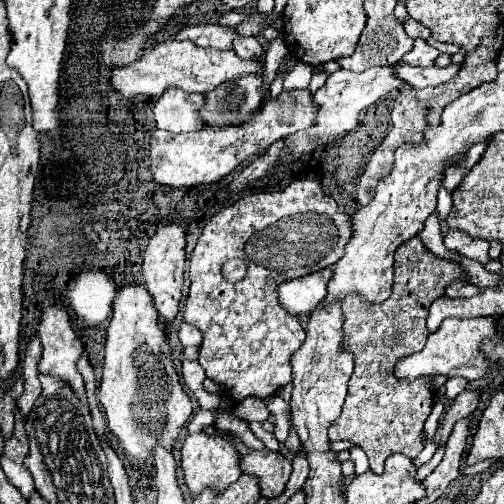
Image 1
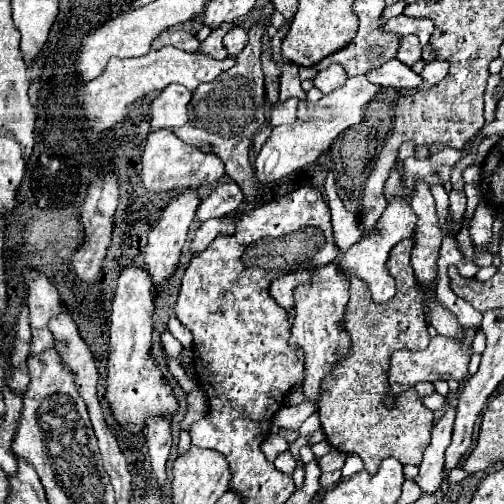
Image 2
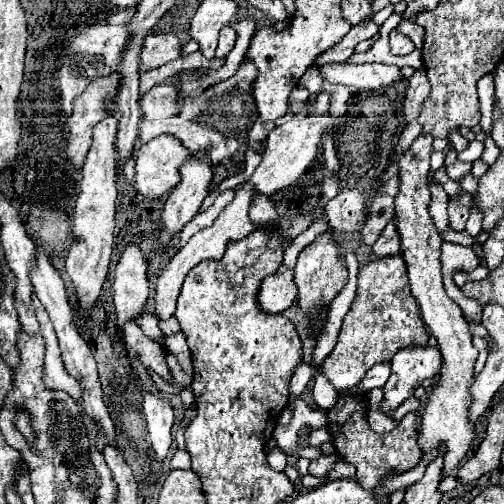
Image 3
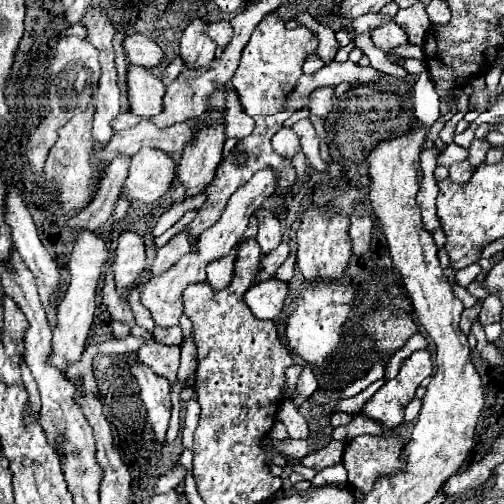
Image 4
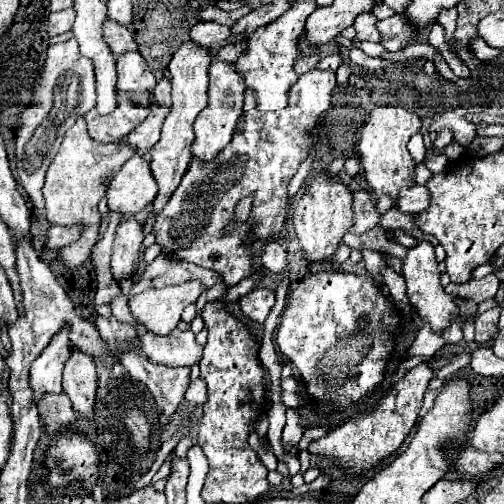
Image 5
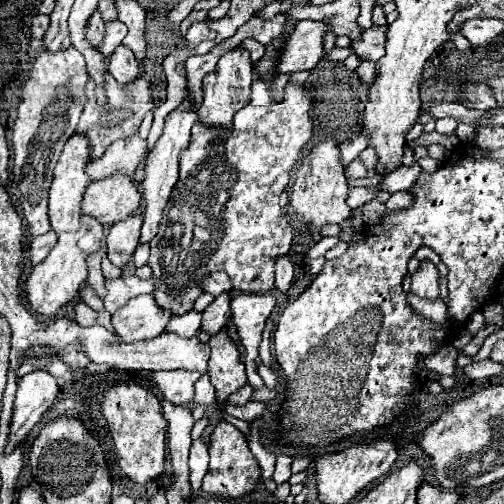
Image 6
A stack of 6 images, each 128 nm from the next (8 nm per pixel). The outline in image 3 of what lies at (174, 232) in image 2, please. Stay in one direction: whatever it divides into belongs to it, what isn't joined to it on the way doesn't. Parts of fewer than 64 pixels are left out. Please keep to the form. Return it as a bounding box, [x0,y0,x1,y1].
[160,154,212,244]

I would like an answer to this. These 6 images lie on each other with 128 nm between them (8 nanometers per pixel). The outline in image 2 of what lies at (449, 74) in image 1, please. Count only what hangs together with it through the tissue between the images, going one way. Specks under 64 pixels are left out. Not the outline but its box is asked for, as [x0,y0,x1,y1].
[366,58,422,90]

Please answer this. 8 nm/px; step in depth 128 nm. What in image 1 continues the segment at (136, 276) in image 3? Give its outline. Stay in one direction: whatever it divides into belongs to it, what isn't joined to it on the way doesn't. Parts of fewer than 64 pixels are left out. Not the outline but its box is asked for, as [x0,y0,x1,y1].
[98,284,192,460]

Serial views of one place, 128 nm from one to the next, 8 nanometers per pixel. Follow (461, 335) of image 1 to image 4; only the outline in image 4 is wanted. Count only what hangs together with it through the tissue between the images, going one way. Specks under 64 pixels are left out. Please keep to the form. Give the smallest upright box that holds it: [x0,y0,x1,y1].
[362,350,432,430]

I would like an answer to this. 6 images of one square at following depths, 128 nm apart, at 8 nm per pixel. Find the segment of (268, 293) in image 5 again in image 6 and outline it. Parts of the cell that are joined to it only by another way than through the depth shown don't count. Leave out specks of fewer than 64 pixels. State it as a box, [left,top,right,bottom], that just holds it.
[230,294,276,390]

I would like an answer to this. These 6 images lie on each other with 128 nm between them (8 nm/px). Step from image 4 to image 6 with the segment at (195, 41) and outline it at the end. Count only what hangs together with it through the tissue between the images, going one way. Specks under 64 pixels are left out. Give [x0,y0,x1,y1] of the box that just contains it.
[140,98,198,244]

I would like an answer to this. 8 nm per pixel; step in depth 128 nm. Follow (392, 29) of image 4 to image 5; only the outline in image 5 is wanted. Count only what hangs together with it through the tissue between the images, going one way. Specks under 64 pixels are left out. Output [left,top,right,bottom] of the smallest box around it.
[354,12,380,42]

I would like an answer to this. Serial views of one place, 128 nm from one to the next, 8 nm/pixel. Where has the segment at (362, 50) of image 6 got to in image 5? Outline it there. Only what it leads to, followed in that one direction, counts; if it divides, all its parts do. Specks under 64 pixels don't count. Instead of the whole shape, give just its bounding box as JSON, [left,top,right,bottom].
[376,14,418,52]

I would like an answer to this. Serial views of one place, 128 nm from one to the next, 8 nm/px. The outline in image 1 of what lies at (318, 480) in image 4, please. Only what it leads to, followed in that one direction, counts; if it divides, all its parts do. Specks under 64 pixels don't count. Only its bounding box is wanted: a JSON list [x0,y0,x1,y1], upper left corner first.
[350,448,368,476]

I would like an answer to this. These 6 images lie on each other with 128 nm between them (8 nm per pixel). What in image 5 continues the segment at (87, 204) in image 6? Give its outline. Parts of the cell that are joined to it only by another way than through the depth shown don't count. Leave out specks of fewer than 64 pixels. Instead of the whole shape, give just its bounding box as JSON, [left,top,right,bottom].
[104,156,158,214]

